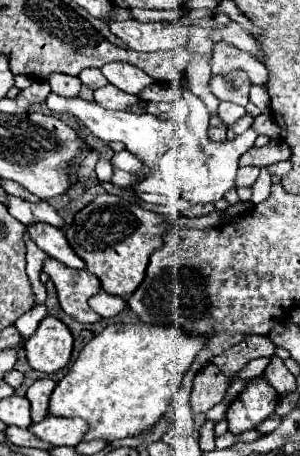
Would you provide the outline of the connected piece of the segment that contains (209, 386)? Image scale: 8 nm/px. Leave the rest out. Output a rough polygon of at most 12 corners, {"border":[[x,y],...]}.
{"border":[[208,363],[194,379],[190,405],[204,413],[224,399],[230,379]]}

